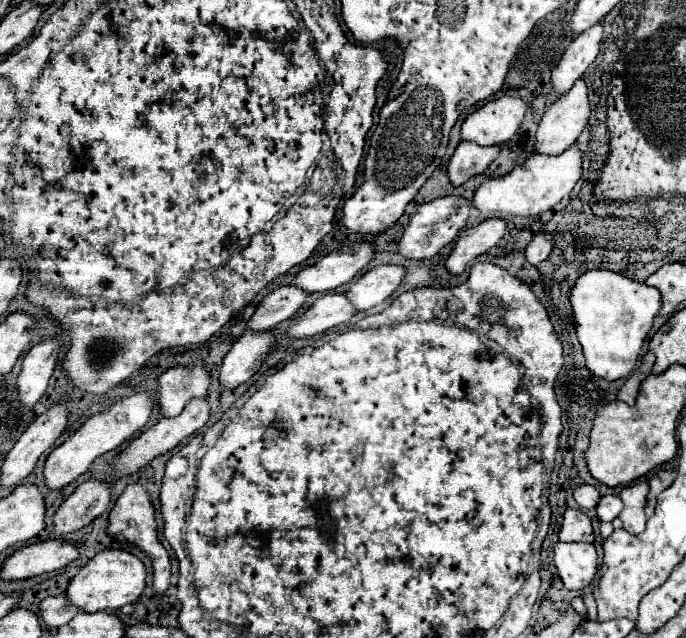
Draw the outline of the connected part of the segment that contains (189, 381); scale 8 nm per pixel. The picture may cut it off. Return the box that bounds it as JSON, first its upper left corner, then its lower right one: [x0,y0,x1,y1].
[157,359,211,415]

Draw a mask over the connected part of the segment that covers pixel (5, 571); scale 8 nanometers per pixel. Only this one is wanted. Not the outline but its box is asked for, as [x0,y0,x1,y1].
[1,539,79,581]

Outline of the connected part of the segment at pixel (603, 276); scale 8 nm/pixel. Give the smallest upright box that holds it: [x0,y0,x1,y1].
[571,271,661,381]

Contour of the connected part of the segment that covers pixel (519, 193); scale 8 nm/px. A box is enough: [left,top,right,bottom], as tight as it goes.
[473,143,583,217]

